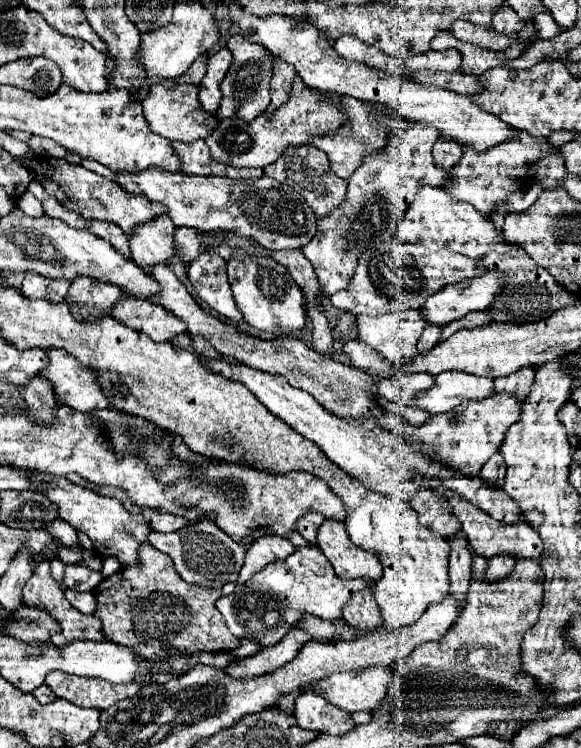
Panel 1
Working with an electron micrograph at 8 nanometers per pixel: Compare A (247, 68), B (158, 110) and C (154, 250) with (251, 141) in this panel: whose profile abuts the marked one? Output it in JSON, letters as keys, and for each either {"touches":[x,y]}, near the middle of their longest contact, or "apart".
{"A":{"touches":[241,118]},"B":{"touches":[212,129]},"C":"apart"}

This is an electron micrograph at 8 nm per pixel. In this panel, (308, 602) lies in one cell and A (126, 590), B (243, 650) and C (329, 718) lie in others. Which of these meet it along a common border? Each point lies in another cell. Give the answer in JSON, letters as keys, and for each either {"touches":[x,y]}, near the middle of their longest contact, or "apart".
{"A":{"touches":[224,619]},"B":{"touches":[253,641]},"C":"apart"}

